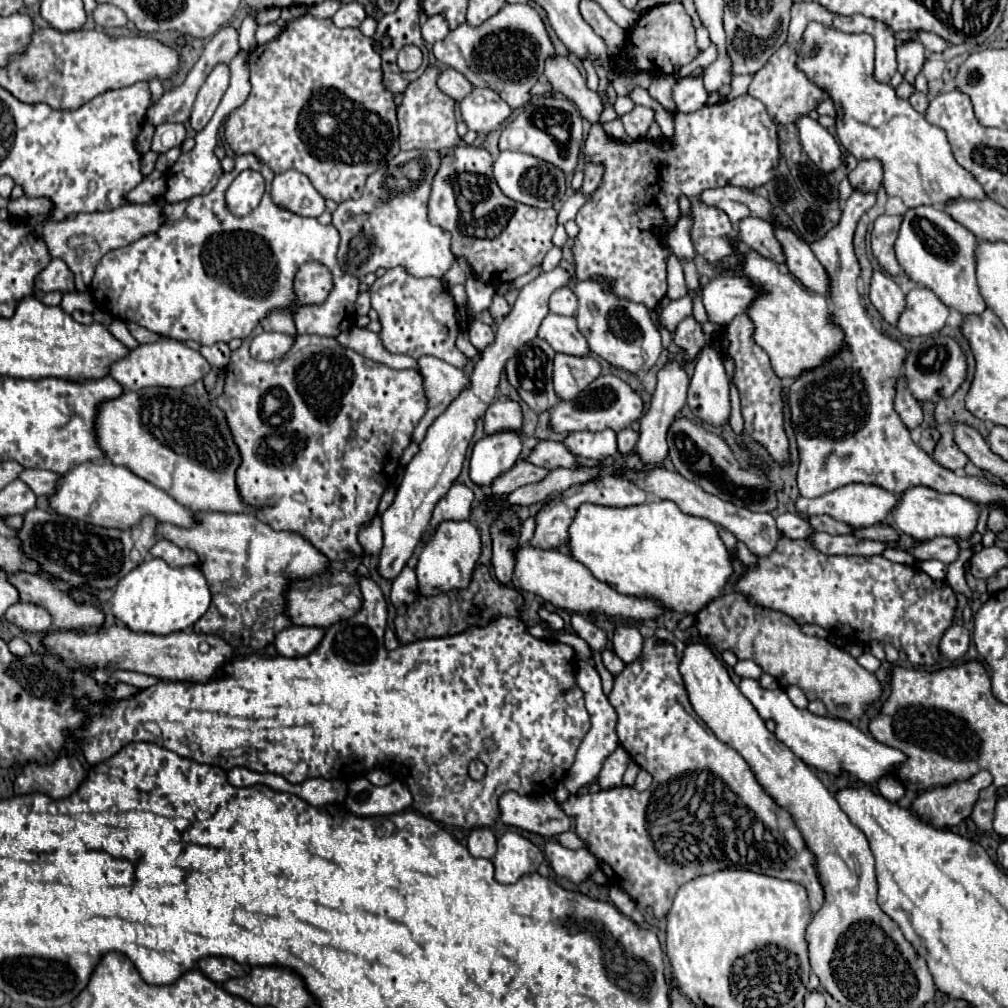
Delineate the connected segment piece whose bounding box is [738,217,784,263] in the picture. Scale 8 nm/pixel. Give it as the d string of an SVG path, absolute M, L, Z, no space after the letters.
M746 217L738 225L740 239L744 247L752 247L752 251L760 251L766 259L776 259L776 263L784 263L784 251L780 251L780 241L772 235L774 227L756 217Z

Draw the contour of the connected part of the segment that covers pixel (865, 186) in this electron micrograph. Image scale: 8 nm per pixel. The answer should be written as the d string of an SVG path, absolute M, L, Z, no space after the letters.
M876 159L860 161L858 167L848 173L848 181L856 191L872 191L876 193L882 185L882 165Z

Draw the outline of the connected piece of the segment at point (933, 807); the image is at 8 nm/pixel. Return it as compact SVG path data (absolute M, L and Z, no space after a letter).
M978 771L966 781L956 781L946 787L936 787L918 795L912 811L934 827L948 829L972 815L980 791L992 785L992 775L988 771Z

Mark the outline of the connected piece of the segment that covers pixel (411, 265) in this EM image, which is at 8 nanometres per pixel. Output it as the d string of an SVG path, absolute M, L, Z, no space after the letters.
M400 151L396 165L380 167L364 185L360 199L342 201L332 213L332 225L340 233L338 263L358 279L380 267L404 267L414 277L442 277L454 263L450 235L428 221L426 203L430 183L438 171L438 151Z

